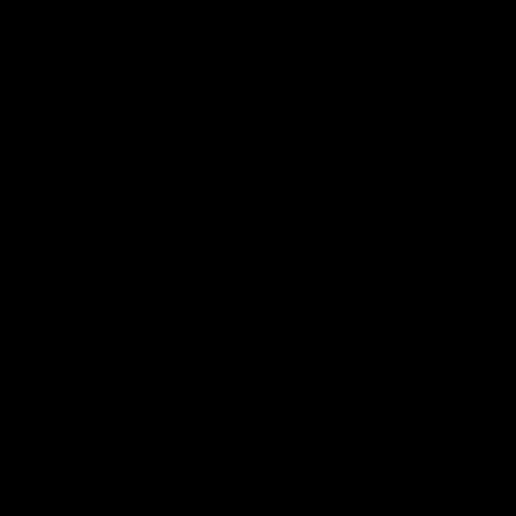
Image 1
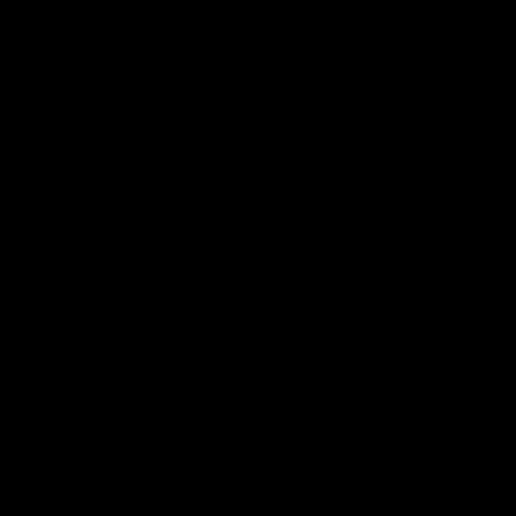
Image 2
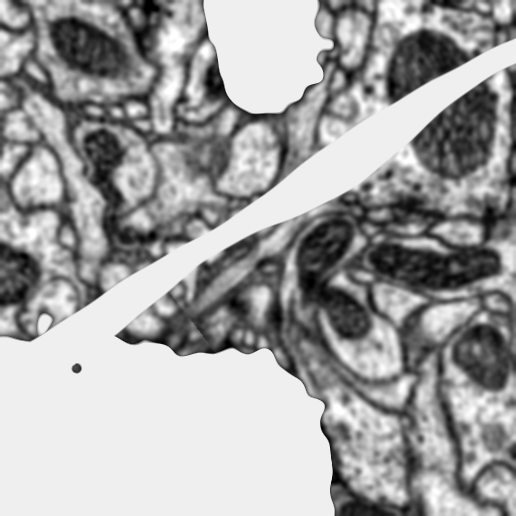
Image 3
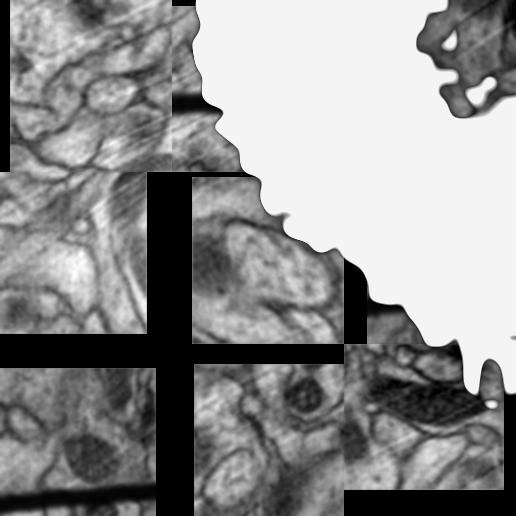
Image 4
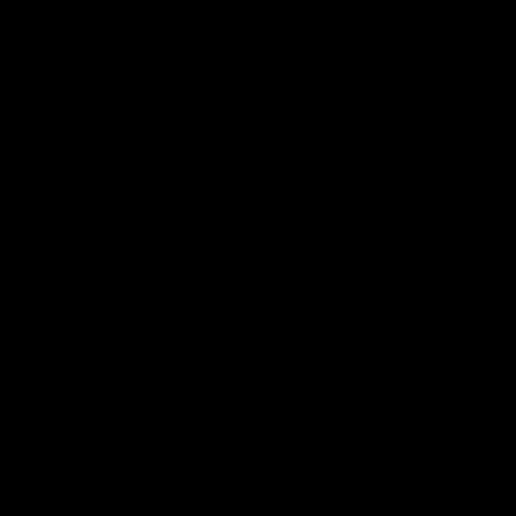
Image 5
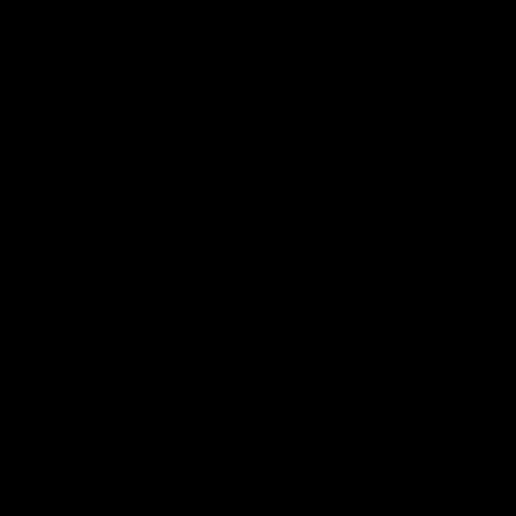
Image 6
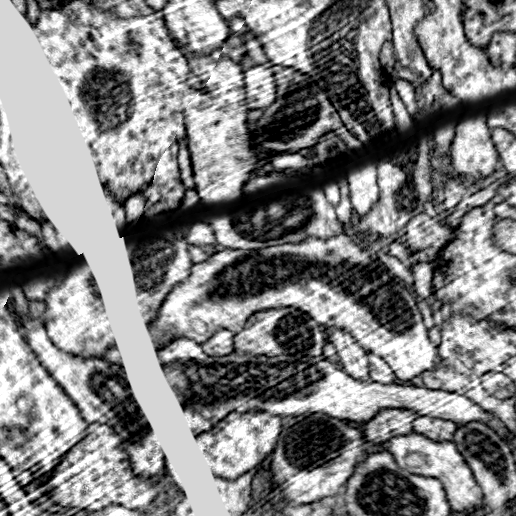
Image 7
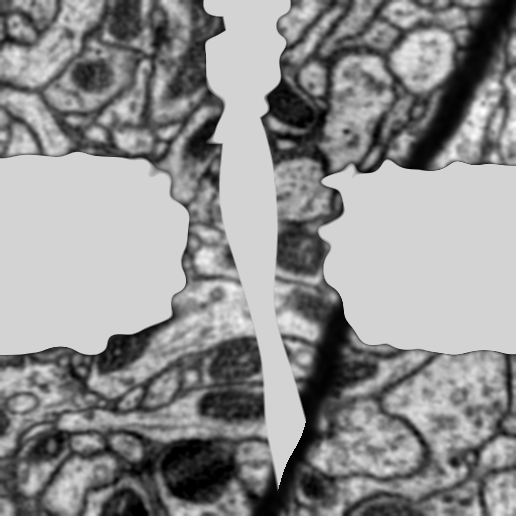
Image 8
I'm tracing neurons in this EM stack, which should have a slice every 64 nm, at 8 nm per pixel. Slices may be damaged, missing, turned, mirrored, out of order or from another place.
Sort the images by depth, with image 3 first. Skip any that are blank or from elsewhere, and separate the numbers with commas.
3, 4, 8, 7

